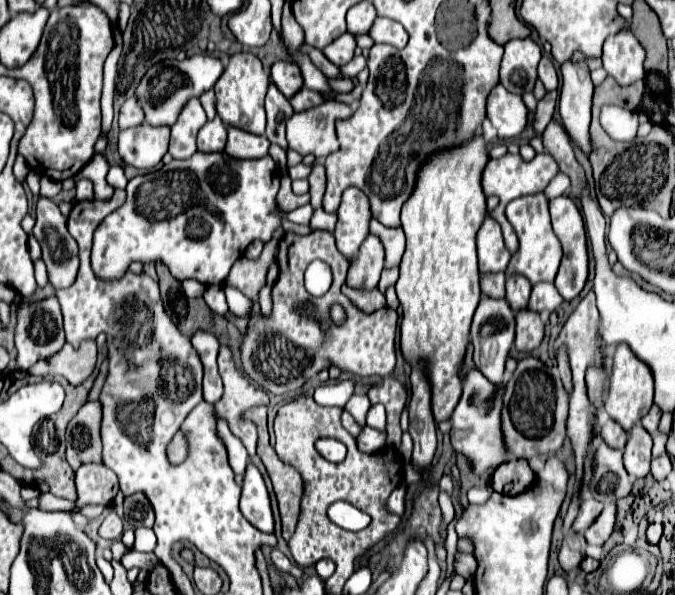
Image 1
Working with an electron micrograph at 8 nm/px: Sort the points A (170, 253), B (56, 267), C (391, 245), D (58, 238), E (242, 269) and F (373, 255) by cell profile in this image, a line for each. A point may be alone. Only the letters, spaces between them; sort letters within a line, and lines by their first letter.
A
B D
C
E
F

